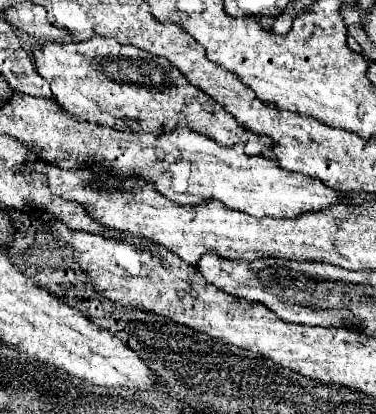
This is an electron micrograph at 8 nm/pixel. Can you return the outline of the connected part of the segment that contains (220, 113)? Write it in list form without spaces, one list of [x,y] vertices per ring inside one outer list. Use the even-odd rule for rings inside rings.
[[[91,37],[79,43],[35,45],[31,53],[33,53],[35,71],[51,85],[53,95],[59,101],[59,105],[67,113],[73,113],[73,117],[77,119],[99,123],[99,125],[109,125],[109,127],[115,127],[115,119],[133,119],[137,121],[139,127],[143,127],[151,135],[161,135],[163,129],[173,131],[177,127],[189,127],[197,133],[205,133],[209,139],[217,141],[219,145],[241,143],[247,155],[261,155],[265,149],[269,149],[269,139],[241,127],[233,119],[233,115],[225,113],[225,109],[221,109],[221,105],[217,105],[217,101],[213,101],[205,91],[185,81],[183,73],[177,73],[173,65],[169,65],[167,61],[161,61],[159,57],[153,57],[151,53],[143,53],[137,47],[119,45],[117,41],[107,39],[107,37]]]

